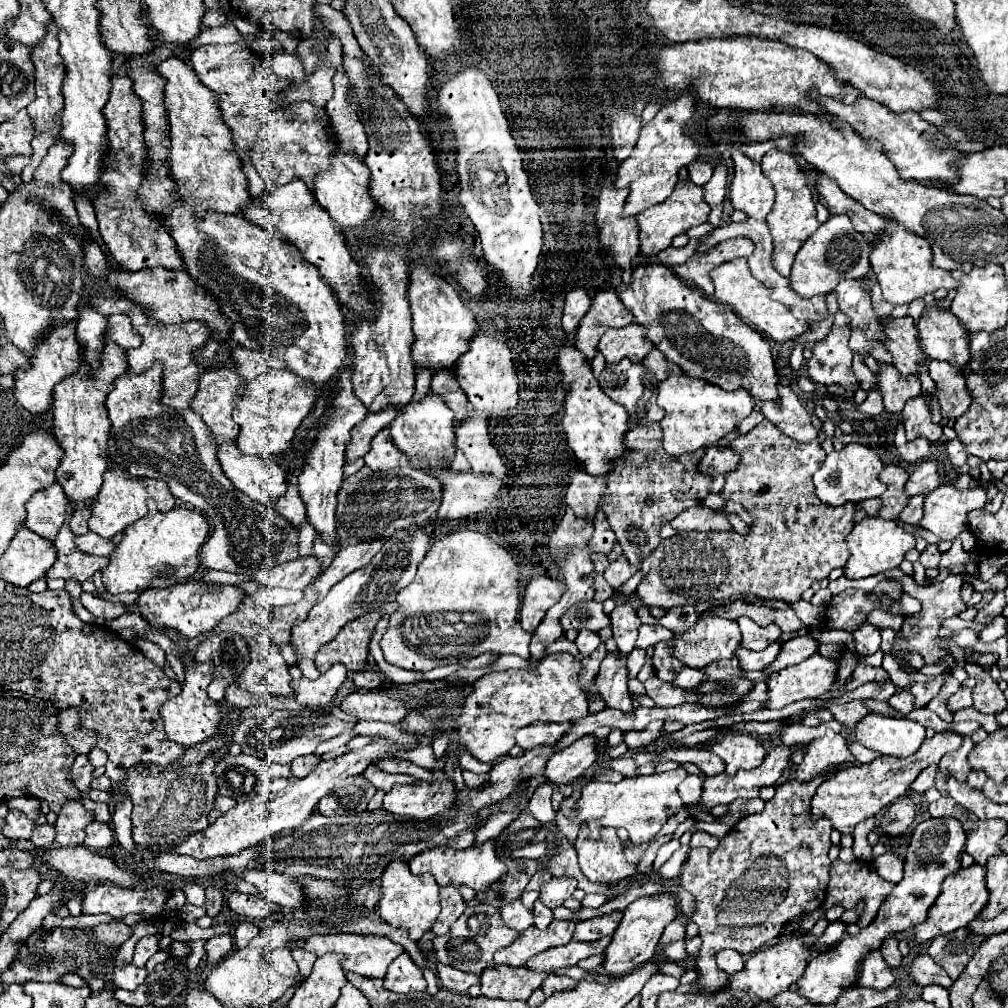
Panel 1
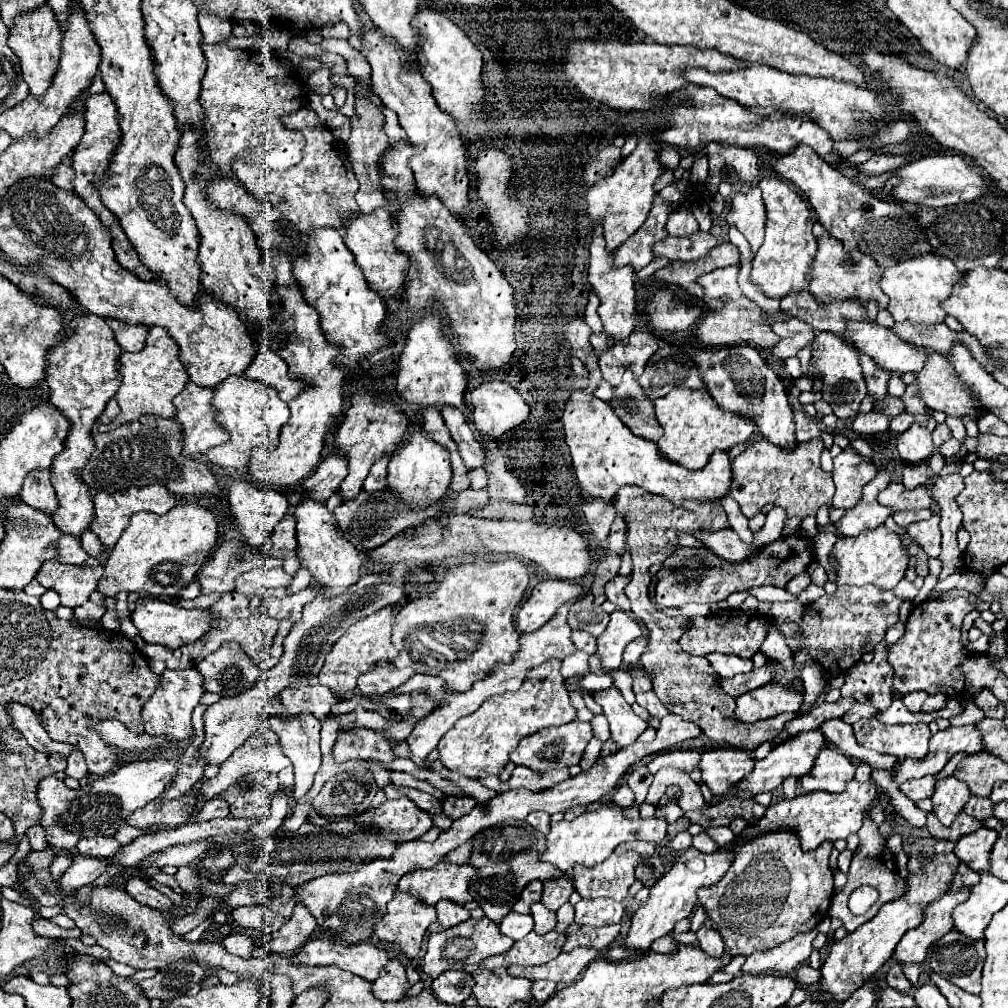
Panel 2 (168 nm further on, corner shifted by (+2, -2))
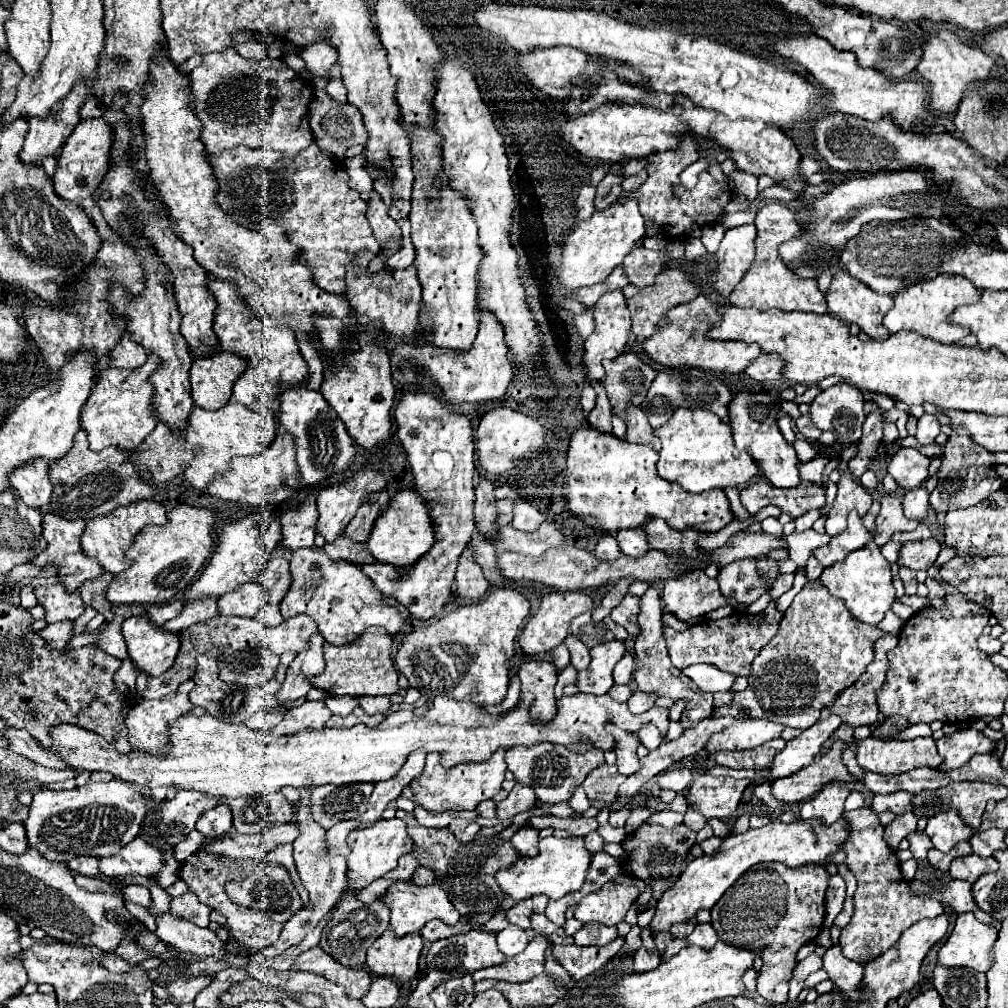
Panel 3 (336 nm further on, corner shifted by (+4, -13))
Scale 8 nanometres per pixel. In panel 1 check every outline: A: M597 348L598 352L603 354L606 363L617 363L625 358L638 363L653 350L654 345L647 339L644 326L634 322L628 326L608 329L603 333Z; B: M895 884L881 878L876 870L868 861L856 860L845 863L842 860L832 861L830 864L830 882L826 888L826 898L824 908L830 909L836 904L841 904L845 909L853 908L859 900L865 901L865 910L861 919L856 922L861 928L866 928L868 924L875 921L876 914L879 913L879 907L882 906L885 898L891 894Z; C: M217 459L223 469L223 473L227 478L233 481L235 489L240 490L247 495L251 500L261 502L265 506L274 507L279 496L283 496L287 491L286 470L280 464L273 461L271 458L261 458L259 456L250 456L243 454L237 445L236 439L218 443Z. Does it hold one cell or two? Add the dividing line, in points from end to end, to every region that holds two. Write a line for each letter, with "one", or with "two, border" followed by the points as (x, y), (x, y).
A: one
B: one
C: one

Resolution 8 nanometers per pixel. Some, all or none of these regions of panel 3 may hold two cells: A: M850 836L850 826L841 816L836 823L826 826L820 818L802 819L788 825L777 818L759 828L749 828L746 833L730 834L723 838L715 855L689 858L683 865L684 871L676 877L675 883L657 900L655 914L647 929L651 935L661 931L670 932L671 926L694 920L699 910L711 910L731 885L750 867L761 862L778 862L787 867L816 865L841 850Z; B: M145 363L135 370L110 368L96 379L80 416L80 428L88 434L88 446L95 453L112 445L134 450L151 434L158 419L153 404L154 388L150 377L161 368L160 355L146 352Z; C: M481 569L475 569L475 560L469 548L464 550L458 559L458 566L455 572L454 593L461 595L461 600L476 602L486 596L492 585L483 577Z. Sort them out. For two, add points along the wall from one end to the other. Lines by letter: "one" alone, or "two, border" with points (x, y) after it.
A: one
B: one
C: one

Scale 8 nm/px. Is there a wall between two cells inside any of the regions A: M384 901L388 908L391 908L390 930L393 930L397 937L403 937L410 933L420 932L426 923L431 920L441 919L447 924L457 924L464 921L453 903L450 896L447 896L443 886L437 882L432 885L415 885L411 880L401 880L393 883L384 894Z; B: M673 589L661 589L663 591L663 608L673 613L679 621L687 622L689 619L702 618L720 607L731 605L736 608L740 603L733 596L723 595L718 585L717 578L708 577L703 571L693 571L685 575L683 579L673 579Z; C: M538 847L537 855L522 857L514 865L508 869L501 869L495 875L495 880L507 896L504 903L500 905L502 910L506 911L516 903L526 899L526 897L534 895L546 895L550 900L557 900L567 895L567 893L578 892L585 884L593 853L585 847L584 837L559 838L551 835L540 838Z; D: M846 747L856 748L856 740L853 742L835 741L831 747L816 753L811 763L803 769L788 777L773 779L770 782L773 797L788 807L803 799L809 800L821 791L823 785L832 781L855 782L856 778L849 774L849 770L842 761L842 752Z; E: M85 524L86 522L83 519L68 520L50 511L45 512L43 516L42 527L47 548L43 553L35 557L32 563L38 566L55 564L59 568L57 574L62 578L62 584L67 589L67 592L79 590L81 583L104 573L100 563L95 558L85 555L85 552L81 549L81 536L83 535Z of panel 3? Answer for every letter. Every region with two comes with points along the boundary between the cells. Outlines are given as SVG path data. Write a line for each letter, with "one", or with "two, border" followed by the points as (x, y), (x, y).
A: one
B: one
C: one
D: one
E: one

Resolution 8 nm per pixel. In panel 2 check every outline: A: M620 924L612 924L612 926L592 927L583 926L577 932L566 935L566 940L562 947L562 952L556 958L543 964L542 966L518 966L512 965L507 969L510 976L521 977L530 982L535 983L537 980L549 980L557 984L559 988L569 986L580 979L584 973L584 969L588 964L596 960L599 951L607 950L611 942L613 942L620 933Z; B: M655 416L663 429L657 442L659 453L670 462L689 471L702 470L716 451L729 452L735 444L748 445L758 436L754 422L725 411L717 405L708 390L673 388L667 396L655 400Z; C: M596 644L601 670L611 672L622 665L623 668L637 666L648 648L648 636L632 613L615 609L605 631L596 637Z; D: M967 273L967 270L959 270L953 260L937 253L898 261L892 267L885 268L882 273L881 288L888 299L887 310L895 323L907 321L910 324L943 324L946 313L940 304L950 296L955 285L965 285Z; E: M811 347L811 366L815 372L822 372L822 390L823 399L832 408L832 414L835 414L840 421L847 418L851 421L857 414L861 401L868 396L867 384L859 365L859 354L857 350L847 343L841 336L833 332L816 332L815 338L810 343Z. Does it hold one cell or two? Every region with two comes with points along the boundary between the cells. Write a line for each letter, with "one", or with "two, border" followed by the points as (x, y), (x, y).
A: two, border (562, 951), (582, 946), (595, 949), (598, 952)
B: one
C: two, border (643, 634), (636, 637), (623, 650), (621, 654), (622, 664)
D: one
E: one

